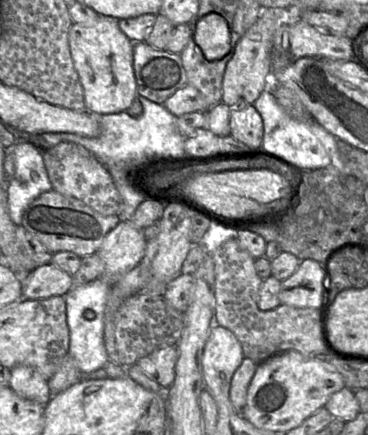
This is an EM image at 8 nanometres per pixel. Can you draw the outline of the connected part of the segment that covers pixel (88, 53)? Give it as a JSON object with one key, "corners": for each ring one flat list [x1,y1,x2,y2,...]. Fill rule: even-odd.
{"corners":[[99,16,98,19,73,23,68,42,71,58,84,91,86,110,97,114,126,111,138,96,133,69,134,43,121,31,118,20]]}

